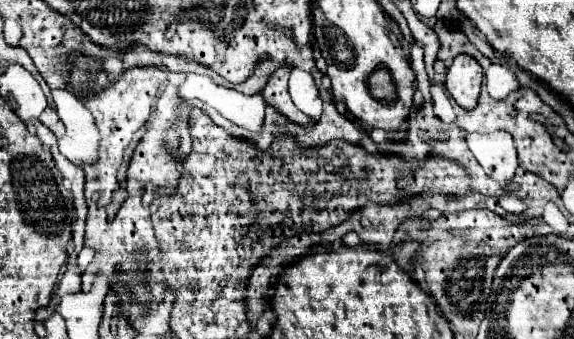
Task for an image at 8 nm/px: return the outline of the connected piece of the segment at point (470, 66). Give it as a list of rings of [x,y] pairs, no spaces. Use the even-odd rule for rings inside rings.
[[[457,56],[447,70],[447,92],[465,110],[473,110],[479,100],[483,68],[473,56]]]

